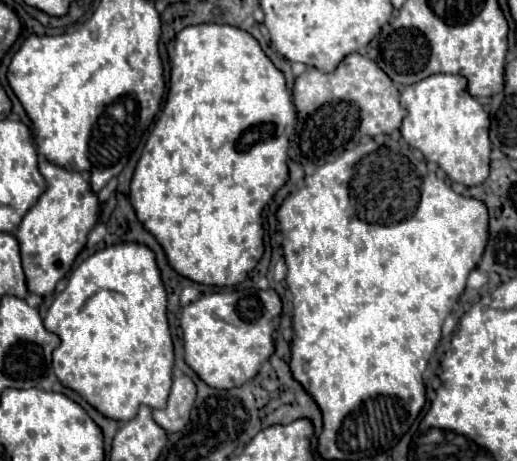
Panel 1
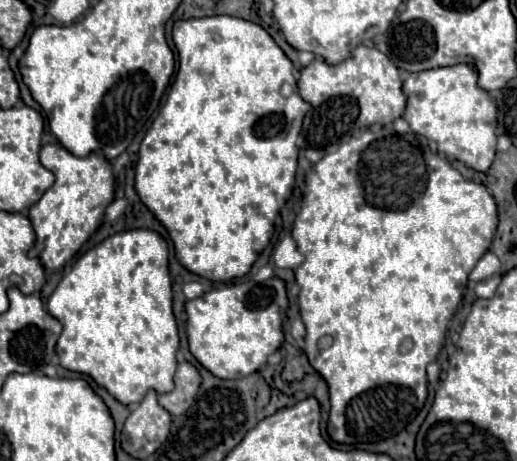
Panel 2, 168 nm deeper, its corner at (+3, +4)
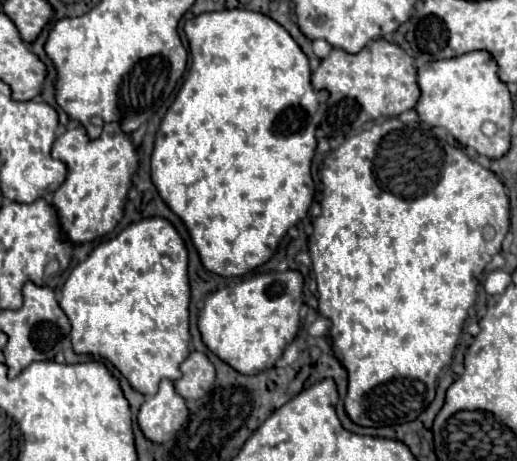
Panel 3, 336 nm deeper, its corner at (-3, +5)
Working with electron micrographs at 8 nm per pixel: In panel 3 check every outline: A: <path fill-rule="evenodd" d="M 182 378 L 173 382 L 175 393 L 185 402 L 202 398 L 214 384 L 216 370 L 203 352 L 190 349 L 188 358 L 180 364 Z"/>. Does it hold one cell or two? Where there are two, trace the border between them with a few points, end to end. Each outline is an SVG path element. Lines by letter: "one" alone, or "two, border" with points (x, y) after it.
A: one

